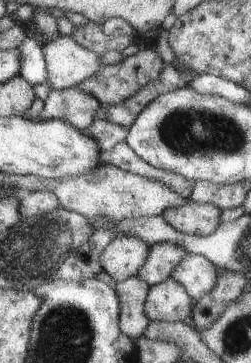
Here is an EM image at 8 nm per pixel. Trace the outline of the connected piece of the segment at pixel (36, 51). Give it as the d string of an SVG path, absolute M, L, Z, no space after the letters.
M26 37L16 49L20 58L20 75L31 84L45 84L48 71L42 45L35 39Z

